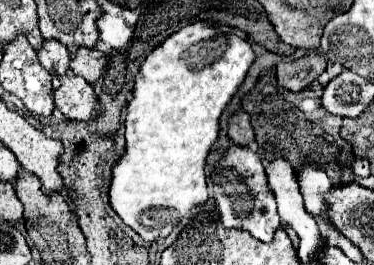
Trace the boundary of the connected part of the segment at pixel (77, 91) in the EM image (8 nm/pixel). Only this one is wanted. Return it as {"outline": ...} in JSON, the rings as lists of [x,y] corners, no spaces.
{"outline":[[[68,72],[64,76],[60,76],[60,86],[52,90],[54,96],[54,106],[70,120],[90,120],[94,104],[96,104],[96,94],[92,90],[92,86]]]}

